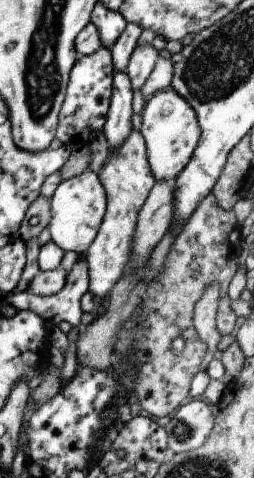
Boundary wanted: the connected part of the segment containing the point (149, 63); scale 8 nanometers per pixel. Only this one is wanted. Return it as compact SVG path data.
M136 43L131 50L125 72L130 79L130 85L132 85L131 113L139 114L146 100L140 93L140 87L143 86L148 74L152 73L154 63L158 61L160 55L151 44L147 43L141 45Z

